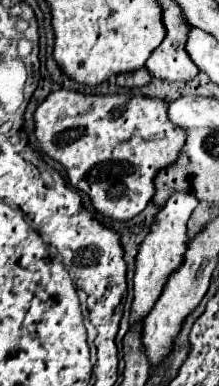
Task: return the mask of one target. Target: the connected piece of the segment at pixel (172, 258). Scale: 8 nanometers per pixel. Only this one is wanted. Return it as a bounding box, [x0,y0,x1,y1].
[129,193,197,325]

